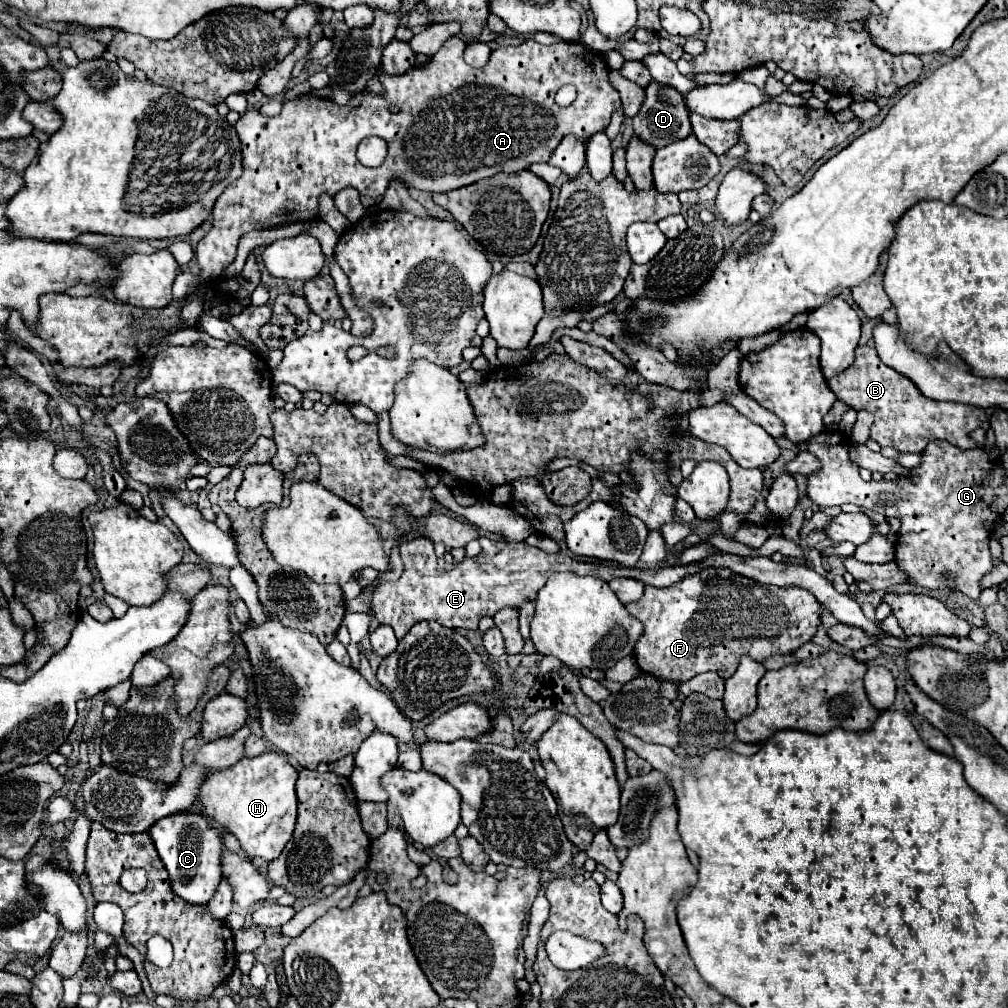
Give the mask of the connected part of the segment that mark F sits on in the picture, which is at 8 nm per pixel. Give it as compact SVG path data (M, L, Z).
M706 567L694 575L686 575L676 585L662 589L646 585L642 599L626 605L626 609L644 625L644 635L634 647L636 663L642 671L668 681L688 681L704 671L716 671L720 677L728 679L738 667L738 643L740 655L750 655L758 663L770 655L792 653L814 637L822 611L812 593L802 587L790 585L788 589L782 589L776 585L762 585L760 581L722 567Z

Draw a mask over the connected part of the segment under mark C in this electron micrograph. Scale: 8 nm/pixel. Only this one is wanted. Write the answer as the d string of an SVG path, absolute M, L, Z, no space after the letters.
M182 811L170 817L164 817L148 833L170 875L172 891L190 905L206 905L210 897L214 897L222 881L220 853L224 845L220 841L220 831L210 827L210 823L204 817Z

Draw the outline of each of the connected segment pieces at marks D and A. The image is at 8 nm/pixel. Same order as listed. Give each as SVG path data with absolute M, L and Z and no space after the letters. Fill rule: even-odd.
M652 81L646 87L646 101L638 111L638 115L632 119L632 127L634 127L634 135L652 147L664 147L674 141L682 141L682 137L688 137L692 133L688 109L682 95L676 89L668 85L660 85L656 81Z
M450 37L440 51L424 65L414 65L402 75L380 73L382 93L362 91L350 97L350 103L336 105L324 97L300 95L284 103L276 117L262 115L258 109L248 109L234 125L242 147L242 175L230 183L216 199L212 211L212 229L196 247L196 261L200 269L200 285L208 285L218 279L220 273L236 259L236 247L242 235L256 229L284 227L290 223L312 223L318 219L318 195L328 193L334 197L344 187L354 187L364 197L382 197L388 183L398 179L406 187L414 187L428 193L444 193L484 177L492 177L500 171L518 173L528 169L536 161L548 161L552 151L566 135L574 135L580 141L590 139L608 127L614 111L622 107L620 93L612 87L608 77L608 63L602 55L594 55L582 43L560 41L554 45L540 45L534 39L526 39L520 45L498 47L492 51L484 69L474 69L462 59L464 43L458 37ZM572 83L578 97L572 105L560 107L554 101L556 91ZM388 105L396 105L400 111L390 113ZM378 135L388 143L386 161L376 167L364 167L356 159L356 147L364 137Z

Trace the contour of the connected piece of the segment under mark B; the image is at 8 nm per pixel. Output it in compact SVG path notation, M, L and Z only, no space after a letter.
M858 347L856 359L850 369L838 373L838 377L828 379L830 391L838 401L850 405L856 411L868 411L874 415L874 423L870 429L870 439L880 443L882 447L890 445L898 451L918 451L922 453L930 441L948 441L960 449L978 447L970 433L986 423L994 411L1000 407L974 407L966 403L950 403L950 401L934 401L924 397L916 385L882 363L874 347Z

